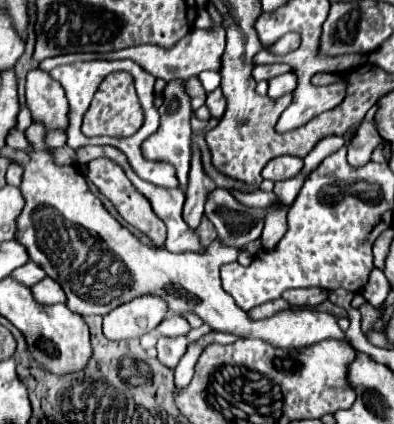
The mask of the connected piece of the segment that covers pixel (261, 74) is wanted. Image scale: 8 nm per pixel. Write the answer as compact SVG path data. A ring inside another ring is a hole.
M262 64L262 66L254 66L254 80L260 82L260 80L270 80L274 76L280 76L284 72L292 72L292 66L288 64Z

